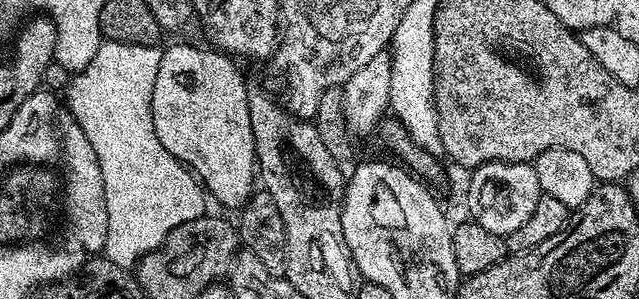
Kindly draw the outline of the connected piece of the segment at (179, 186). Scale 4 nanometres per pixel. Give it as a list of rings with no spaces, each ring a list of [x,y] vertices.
[[[104,41],[87,69],[78,71],[65,91],[65,105],[77,120],[81,132],[85,132],[85,140],[93,144],[93,152],[97,152],[97,164],[101,164],[101,180],[105,180],[107,231],[102,253],[113,260],[113,264],[124,268],[134,267],[144,254],[163,245],[170,230],[189,220],[197,220],[208,209],[209,198],[200,179],[172,154],[165,152],[153,128],[153,84],[157,80],[157,68],[162,55],[163,50],[159,46]]]

